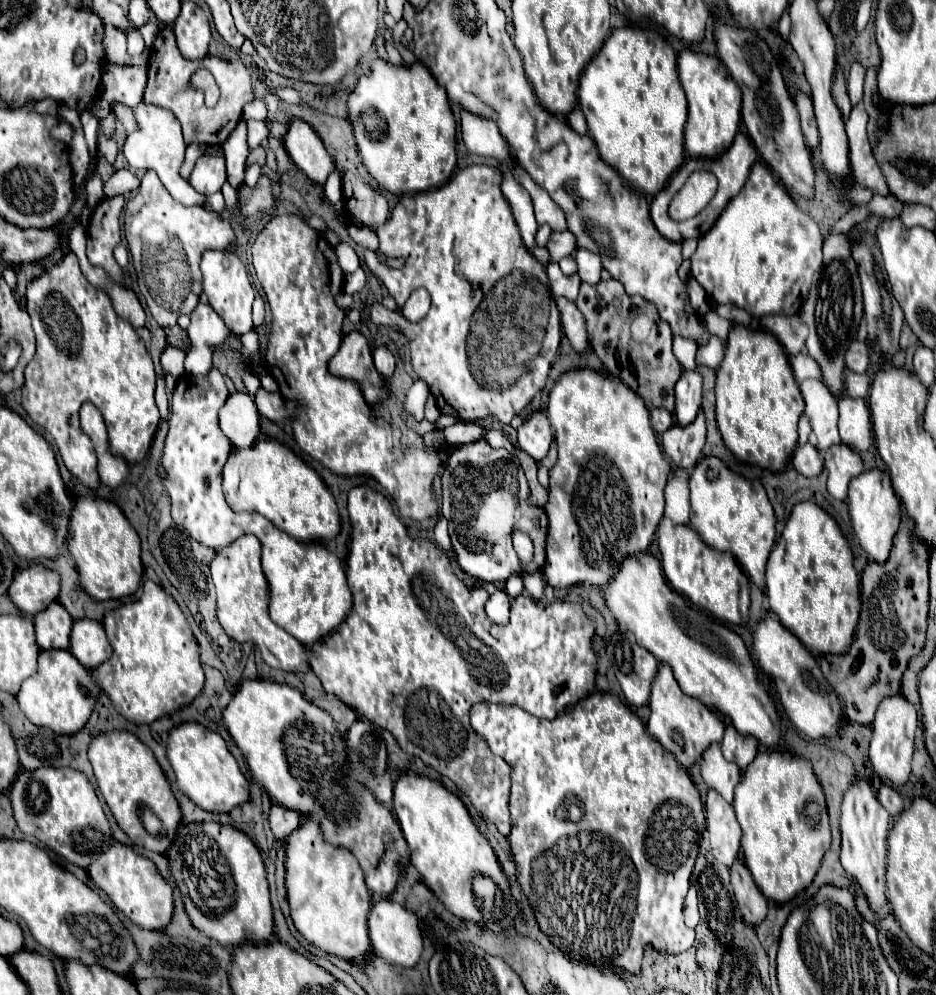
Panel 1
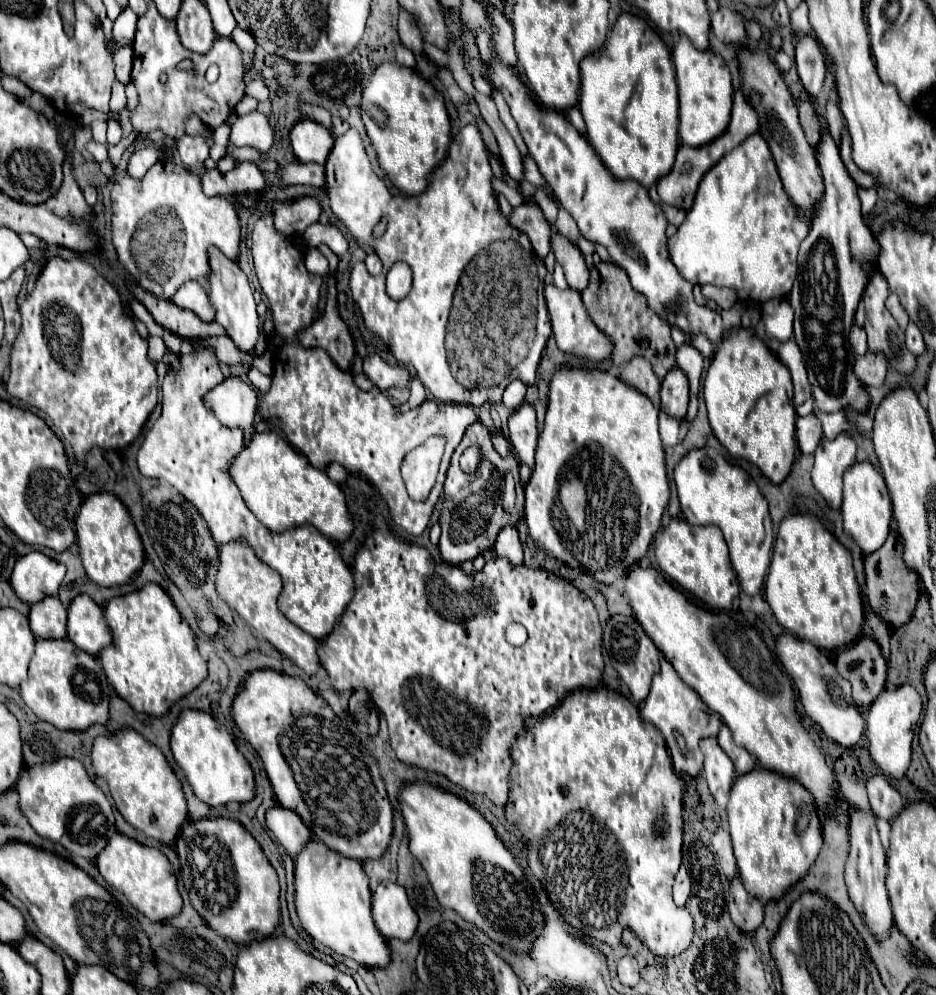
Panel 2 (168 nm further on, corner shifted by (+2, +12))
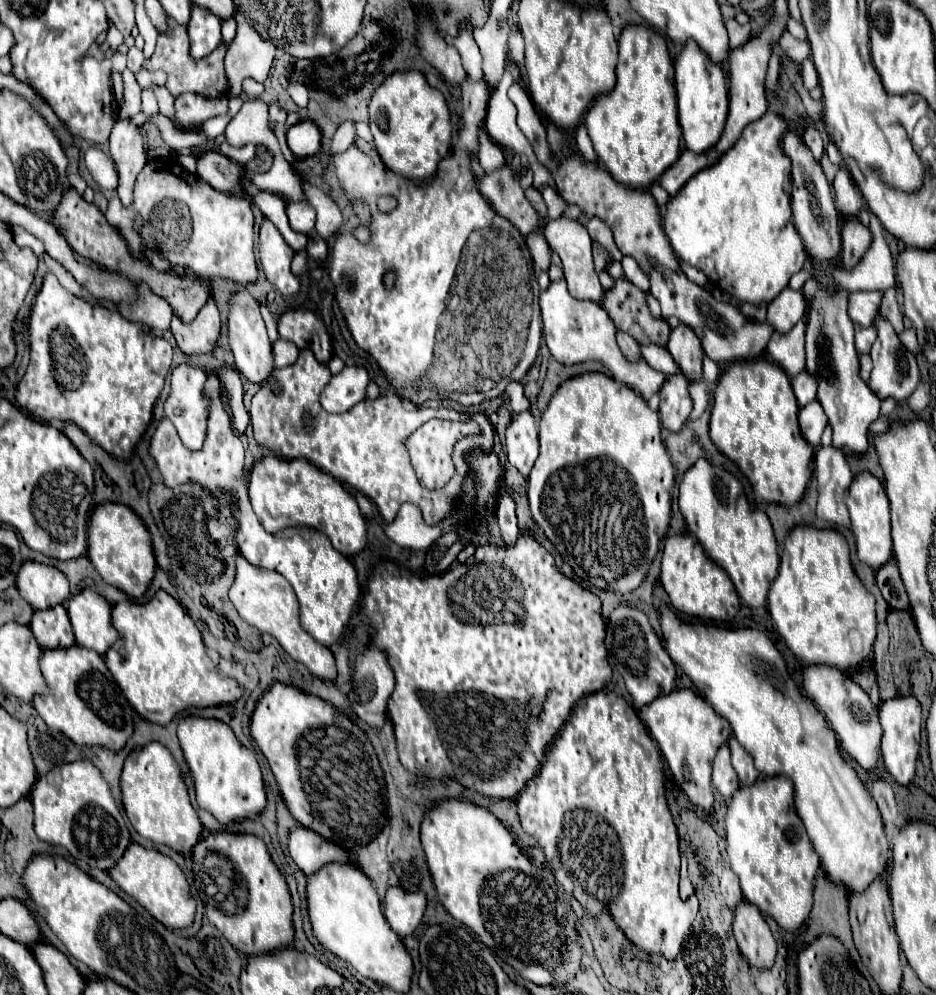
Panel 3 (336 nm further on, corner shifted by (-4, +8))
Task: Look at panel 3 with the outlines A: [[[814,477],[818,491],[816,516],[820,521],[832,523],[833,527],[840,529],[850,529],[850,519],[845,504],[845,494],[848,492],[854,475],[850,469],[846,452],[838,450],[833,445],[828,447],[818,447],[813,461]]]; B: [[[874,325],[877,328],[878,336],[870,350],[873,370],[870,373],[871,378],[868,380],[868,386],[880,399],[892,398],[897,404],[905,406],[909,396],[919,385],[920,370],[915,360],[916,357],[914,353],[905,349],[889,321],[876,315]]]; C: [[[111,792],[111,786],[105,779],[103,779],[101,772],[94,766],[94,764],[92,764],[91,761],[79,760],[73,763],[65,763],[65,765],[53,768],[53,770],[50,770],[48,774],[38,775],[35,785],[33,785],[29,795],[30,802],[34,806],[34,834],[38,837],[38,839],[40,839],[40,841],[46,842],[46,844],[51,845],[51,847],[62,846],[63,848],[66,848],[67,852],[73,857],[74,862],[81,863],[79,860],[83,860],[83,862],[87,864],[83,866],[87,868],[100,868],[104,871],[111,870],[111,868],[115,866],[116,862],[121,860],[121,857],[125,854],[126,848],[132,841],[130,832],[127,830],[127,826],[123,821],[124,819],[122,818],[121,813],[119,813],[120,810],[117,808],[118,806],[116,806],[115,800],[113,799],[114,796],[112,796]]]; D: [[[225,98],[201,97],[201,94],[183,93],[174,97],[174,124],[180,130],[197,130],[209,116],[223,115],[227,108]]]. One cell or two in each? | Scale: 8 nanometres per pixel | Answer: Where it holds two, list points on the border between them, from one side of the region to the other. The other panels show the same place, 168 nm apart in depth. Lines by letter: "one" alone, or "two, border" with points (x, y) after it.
A: one
B: one
C: one
D: one

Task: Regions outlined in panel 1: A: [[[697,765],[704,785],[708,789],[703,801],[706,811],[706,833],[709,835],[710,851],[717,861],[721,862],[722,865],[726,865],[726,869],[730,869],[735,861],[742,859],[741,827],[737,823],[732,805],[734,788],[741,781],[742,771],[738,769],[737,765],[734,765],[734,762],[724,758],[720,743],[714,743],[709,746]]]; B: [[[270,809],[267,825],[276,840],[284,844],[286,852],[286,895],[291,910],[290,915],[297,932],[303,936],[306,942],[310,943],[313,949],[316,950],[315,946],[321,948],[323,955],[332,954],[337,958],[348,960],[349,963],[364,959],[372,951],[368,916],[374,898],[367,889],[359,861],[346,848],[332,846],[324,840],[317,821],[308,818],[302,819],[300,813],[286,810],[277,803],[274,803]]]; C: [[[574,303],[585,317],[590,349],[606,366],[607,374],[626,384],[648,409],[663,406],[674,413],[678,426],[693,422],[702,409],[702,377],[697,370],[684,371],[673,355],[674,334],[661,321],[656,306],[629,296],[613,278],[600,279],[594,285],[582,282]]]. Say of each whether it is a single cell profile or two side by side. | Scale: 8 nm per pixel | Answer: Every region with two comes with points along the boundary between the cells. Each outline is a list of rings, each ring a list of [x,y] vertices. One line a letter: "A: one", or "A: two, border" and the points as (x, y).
A: two, border (708, 789), (715, 789), (731, 803)
B: two, border (302, 819), (296, 829), (283, 843)
C: two, border (683, 370), (673, 387), (674, 412)

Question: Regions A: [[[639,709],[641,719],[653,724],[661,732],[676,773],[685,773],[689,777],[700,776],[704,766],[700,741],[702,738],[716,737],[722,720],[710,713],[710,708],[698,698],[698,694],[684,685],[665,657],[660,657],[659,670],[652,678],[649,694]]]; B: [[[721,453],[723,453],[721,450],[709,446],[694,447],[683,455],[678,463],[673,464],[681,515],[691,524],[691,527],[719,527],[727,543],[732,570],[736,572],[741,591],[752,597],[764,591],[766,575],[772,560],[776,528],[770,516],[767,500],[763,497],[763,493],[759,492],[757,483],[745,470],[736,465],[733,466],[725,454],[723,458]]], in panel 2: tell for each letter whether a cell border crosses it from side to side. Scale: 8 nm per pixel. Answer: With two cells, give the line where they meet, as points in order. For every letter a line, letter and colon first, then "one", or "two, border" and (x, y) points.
A: one
B: one

